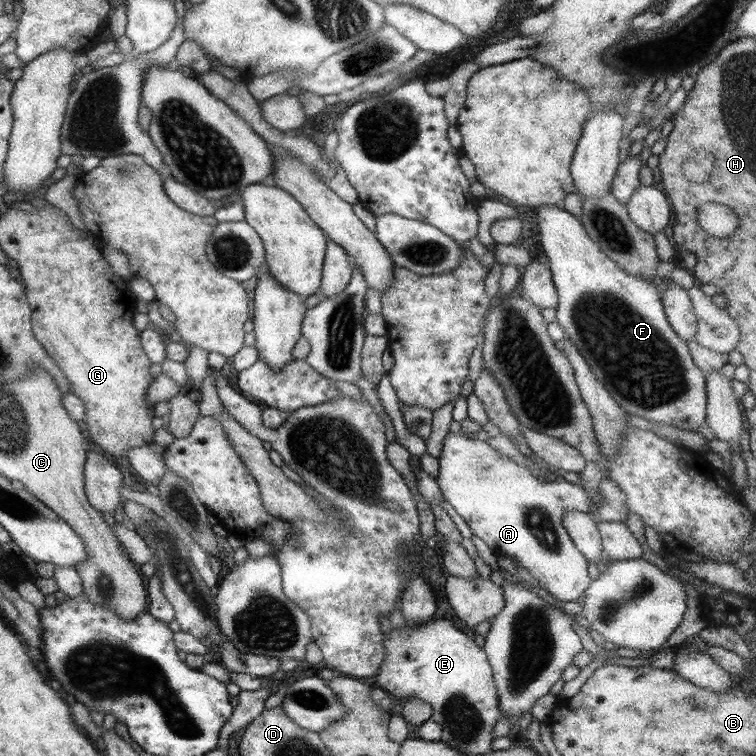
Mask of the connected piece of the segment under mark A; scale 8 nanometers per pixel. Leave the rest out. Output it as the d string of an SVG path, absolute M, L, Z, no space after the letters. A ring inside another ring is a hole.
M447 432L437 456L435 482L451 509L465 521L471 534L482 539L495 556L513 556L527 569L540 588L563 602L576 602L589 585L587 561L561 526L566 510L589 513L591 501L581 485L558 478L543 484L528 468L521 467L467 433Z

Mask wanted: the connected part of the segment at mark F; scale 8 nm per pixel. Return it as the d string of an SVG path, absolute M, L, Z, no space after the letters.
M545 204L543 206L533 207L533 210L536 217L539 244L541 245L541 250L545 253L545 258L547 258L551 281L553 281L556 296L558 297L558 302L555 307L555 320L565 332L565 340L568 340L568 342L571 342L571 344L577 347L577 351L579 351L581 357L585 359L585 363L589 366L596 380L603 384L603 388L609 392L609 396L611 396L611 398L613 398L613 400L630 416L640 416L641 418L645 418L645 420L674 426L679 430L693 430L693 428L701 426L701 424L705 422L706 406L704 375L692 362L686 342L681 341L681 339L677 337L671 325L667 322L667 318L665 318L665 314L663 313L662 303L660 302L660 296L657 294L657 290L655 290L650 280L640 279L639 277L635 278L619 269L609 258L606 258L602 250L587 237L580 220L561 208L561 205Z

